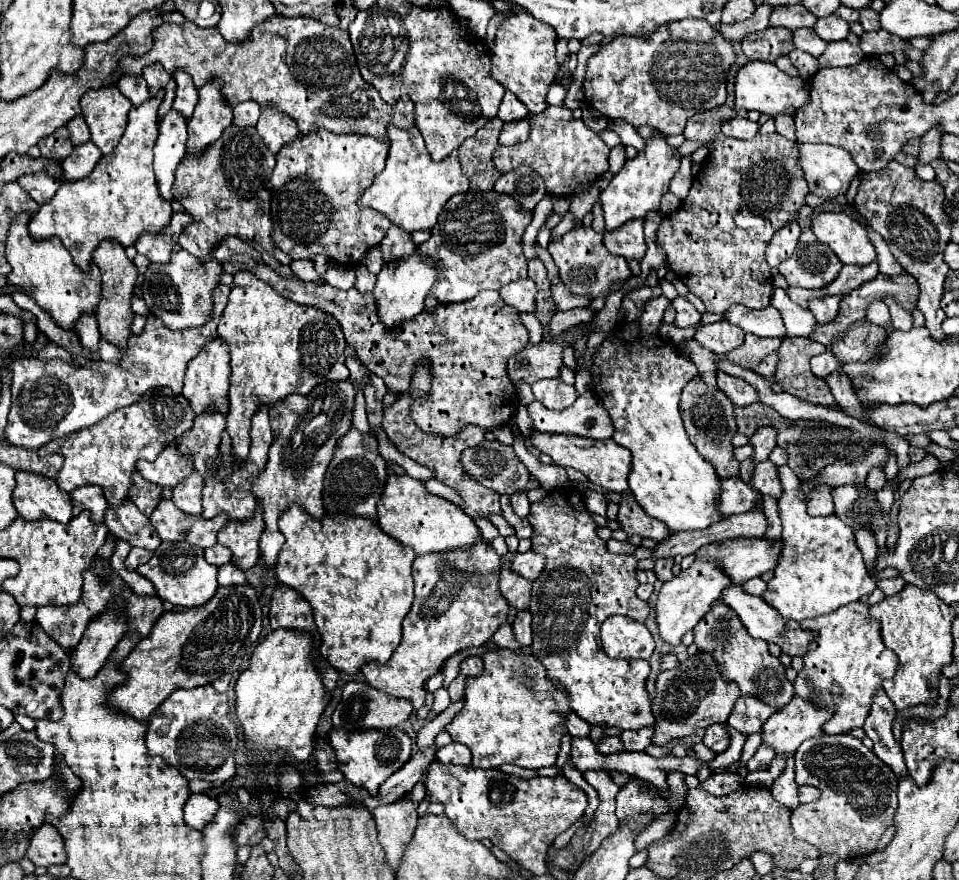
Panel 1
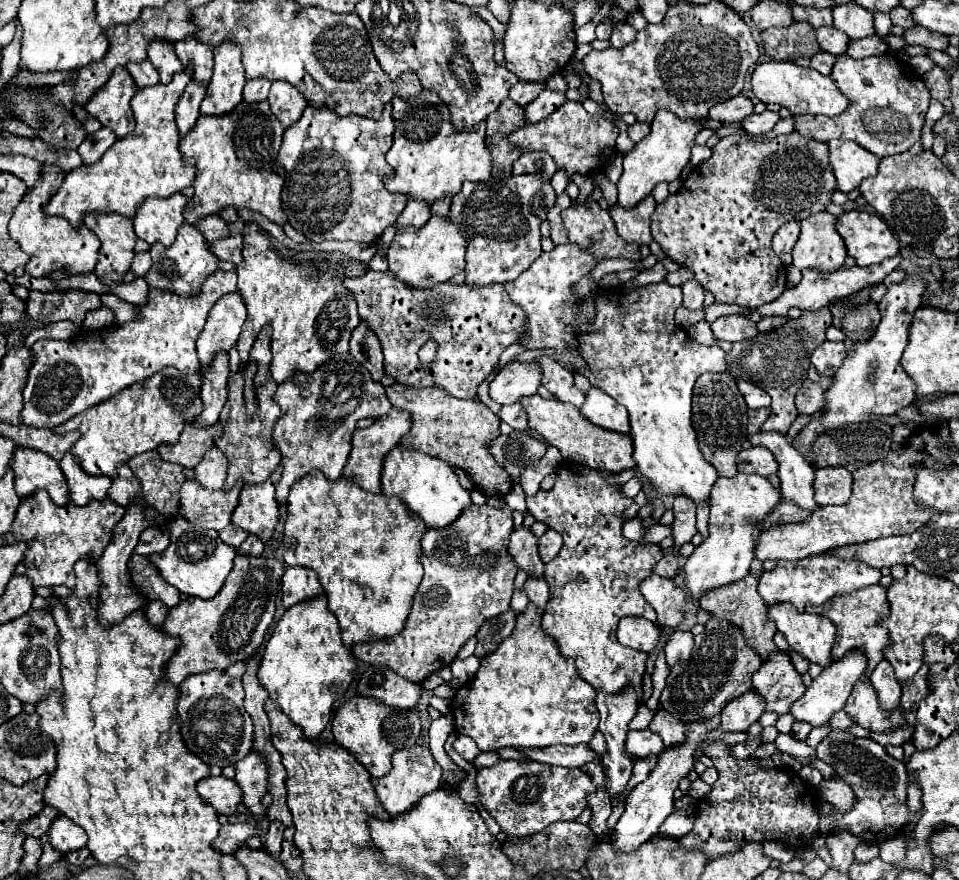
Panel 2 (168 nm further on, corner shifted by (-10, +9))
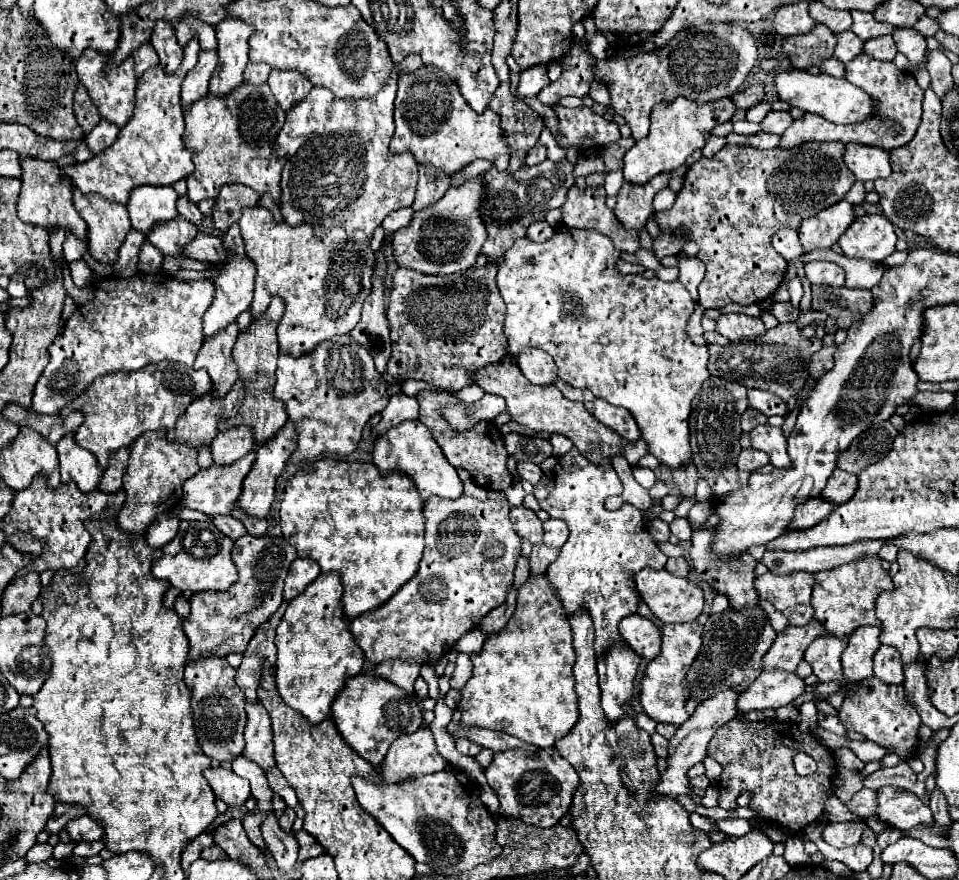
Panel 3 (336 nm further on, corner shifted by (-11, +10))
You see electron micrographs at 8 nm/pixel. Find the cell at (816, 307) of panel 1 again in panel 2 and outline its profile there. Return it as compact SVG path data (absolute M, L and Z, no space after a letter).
M896 254L896 258L888 258L880 264L874 264L874 266L840 266L838 270L834 272L822 272L822 270L816 270L816 268L808 268L808 270L802 270L802 280L796 288L790 288L790 290L784 290L780 294L780 298L776 298L774 302L768 302L768 304L762 304L760 308L756 308L762 316L772 316L772 314L784 314L788 312L788 308L792 306L798 306L802 310L818 310L822 306L828 306L830 302L838 300L838 298L846 298L846 296L852 296L856 292L860 292L862 288L870 286L870 284L876 284L876 282L882 282L894 268L898 268L898 264L902 262L902 256Z

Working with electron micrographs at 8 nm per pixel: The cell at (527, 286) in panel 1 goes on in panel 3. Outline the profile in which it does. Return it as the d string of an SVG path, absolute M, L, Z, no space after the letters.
M561 227L553 235L553 239L547 241L547 243L533 243L527 237L517 239L515 245L505 253L505 259L501 261L499 271L497 271L497 285L499 285L501 297L507 305L507 317L505 317L503 329L505 329L505 337L509 339L509 353L517 355L517 353L521 353L523 349L529 349L529 347L547 351L559 367L559 379L563 379L565 383L569 383L573 387L587 387L587 389L591 389L591 393L595 397L607 399L611 405L625 407L633 415L633 419L637 421L637 425L641 429L641 439L647 443L647 451L651 455L655 455L661 461L661 465L665 465L669 469L681 469L681 465L691 463L691 445L689 445L691 399L699 391L701 383L709 377L709 371L707 371L709 349L707 349L707 345L695 345L685 333L685 325L687 325L687 319L691 317L691 313L695 309L695 301L689 297L689 291L679 281L665 283L657 277L645 279L643 275L619 275L617 267L615 267L615 261L619 259L617 255L619 255L619 251L613 247L611 239L603 233L597 233L597 231L579 231L579 229Z

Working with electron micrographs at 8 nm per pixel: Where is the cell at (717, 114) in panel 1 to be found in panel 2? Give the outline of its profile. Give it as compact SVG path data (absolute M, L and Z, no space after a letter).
M738 94L734 98L724 100L722 104L714 106L708 116L712 120L720 120L722 124L738 124L752 112L754 112L754 102L750 98L746 98L744 94Z

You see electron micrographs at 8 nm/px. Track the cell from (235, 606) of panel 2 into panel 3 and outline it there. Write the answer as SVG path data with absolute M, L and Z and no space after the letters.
M243 535L235 541L233 561L239 571L239 579L225 593L205 591L195 593L189 599L191 613L183 619L183 631L189 639L187 663L199 661L205 655L227 657L229 653L243 653L257 627L263 625L283 603L283 581L295 559L295 551L283 537L253 537Z

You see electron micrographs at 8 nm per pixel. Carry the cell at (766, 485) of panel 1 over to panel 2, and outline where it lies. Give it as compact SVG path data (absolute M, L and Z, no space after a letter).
M750 448L738 454L738 472L770 476L776 474L776 460L764 448Z

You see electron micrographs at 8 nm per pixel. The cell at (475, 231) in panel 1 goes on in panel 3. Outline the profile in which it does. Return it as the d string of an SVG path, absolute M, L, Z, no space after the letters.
M545 159L541 165L533 167L523 167L517 173L507 173L507 171L485 171L481 175L485 183L485 197L481 201L481 219L485 221L487 229L487 241L481 247L481 255L487 257L487 263L499 265L501 257L505 257L505 251L513 247L515 239L521 239L527 235L527 227L531 223L543 221L547 211L561 207L565 203L567 189L573 187L575 177L573 177L573 165L565 159L561 163L553 163Z

